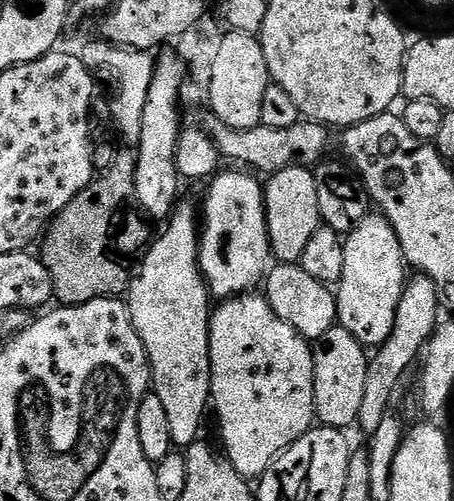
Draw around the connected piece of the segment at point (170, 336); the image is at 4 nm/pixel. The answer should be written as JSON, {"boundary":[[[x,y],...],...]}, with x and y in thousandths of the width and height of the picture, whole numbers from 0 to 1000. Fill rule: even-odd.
{"boundary":[[[407,407],[390,409],[388,417],[379,421],[377,435],[368,437],[361,459],[361,469],[352,477],[337,481],[324,493],[322,505],[315,509],[313,521],[304,531],[304,545],[293,553],[280,581],[278,581],[278,609],[295,655],[304,663],[304,671],[313,679],[313,687],[322,695],[322,711],[326,723],[335,729],[335,768],[330,772],[333,784],[348,790],[348,798],[357,798],[357,806],[366,820],[370,844],[374,844],[374,870],[379,872],[381,892],[412,894],[443,872],[441,856],[449,850],[449,824],[460,824],[463,796],[467,790],[467,729],[463,727],[463,655],[458,645],[463,641],[463,589],[458,571],[449,563],[449,553],[441,541],[441,463],[443,453],[436,449],[436,419],[423,411],[405,411]]]}

